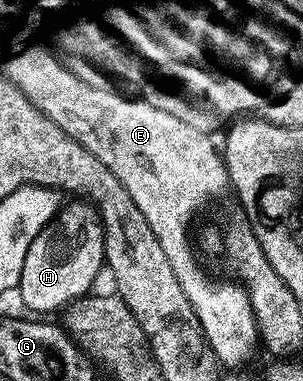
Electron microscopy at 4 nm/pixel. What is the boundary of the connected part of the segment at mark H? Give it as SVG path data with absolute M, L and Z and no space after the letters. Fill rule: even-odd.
M69 203L62 208L60 216L38 235L27 252L26 263L19 288L21 301L30 309L30 314L45 315L41 313L60 314L74 301L90 296L94 292L93 284L97 281L101 269L105 264L105 228L101 225L98 210L88 203Z

